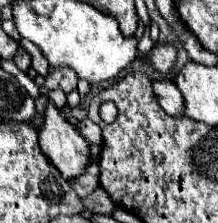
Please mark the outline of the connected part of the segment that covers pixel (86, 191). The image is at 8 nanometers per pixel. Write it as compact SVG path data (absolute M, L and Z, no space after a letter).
M93 161L93 165L89 165L89 169L87 169L85 175L81 175L75 181L71 181L71 185L75 187L75 191L77 191L77 195L81 199L89 197L99 187L100 167L98 163L99 161Z

